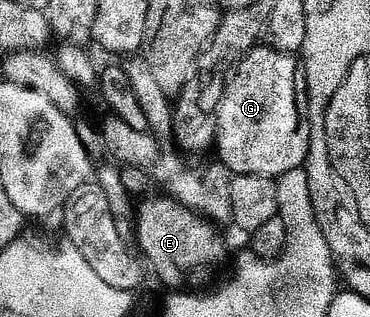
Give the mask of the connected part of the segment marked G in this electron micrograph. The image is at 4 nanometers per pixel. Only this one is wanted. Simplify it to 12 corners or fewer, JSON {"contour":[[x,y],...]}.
{"contour":[[258,45],[217,109],[230,175],[302,169],[303,66]]}

